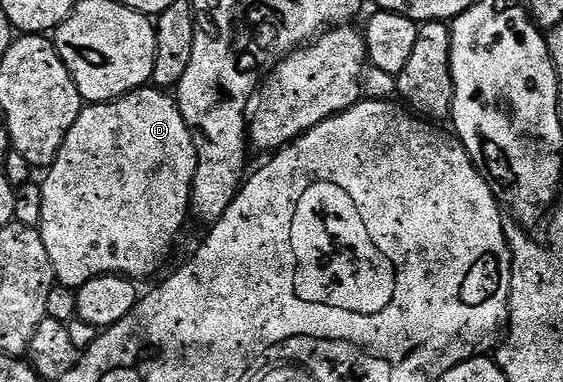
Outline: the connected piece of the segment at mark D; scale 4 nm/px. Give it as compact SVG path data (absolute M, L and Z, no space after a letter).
M142 88L124 94L113 102L89 104L82 109L75 124L71 124L71 132L67 132L57 158L52 166L48 167L49 182L40 183L43 192L43 216L39 229L43 244L47 244L47 256L51 256L54 279L60 285L76 288L87 284L87 280L104 274L120 274L134 280L142 280L141 278L155 273L164 264L165 257L168 256L169 249L172 248L173 241L176 240L177 233L185 222L185 217L190 217L193 177L197 171L197 149L193 143L193 134L189 130L189 125L183 120L181 109L170 95L168 98L165 94L168 93L161 88Z

